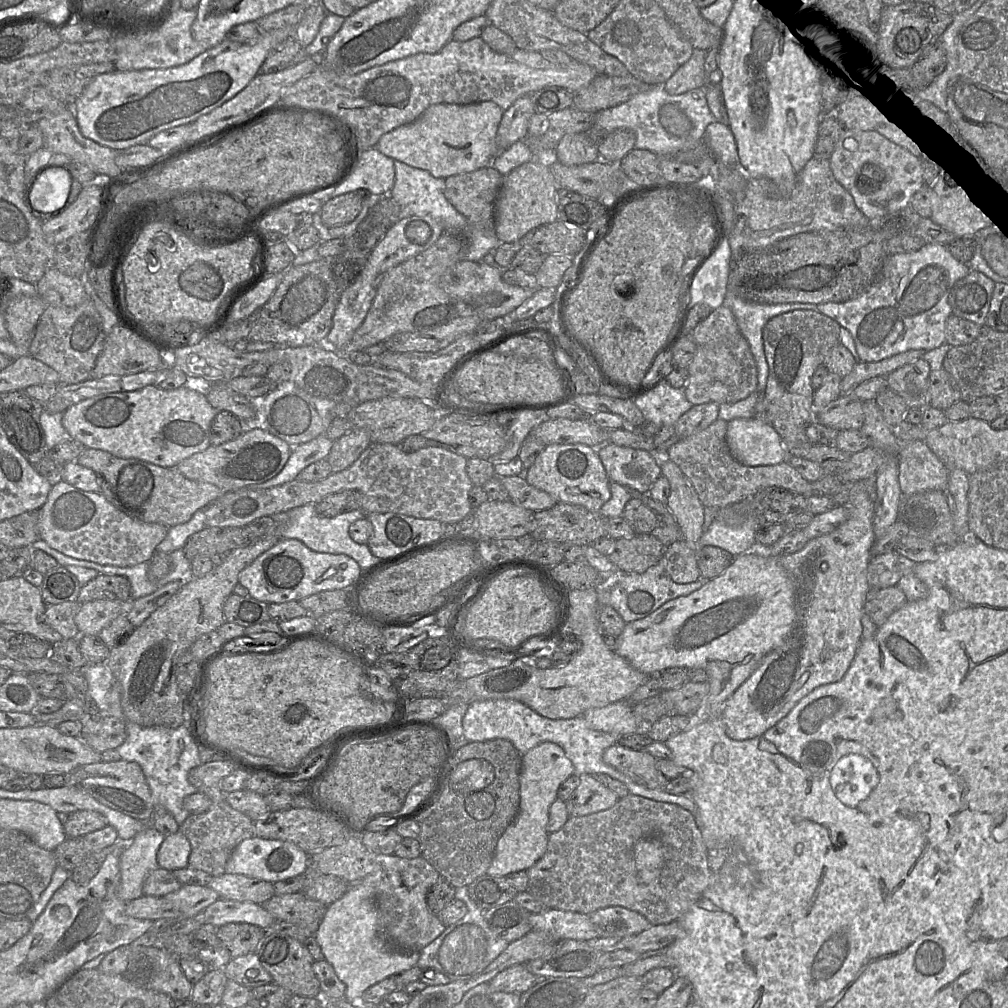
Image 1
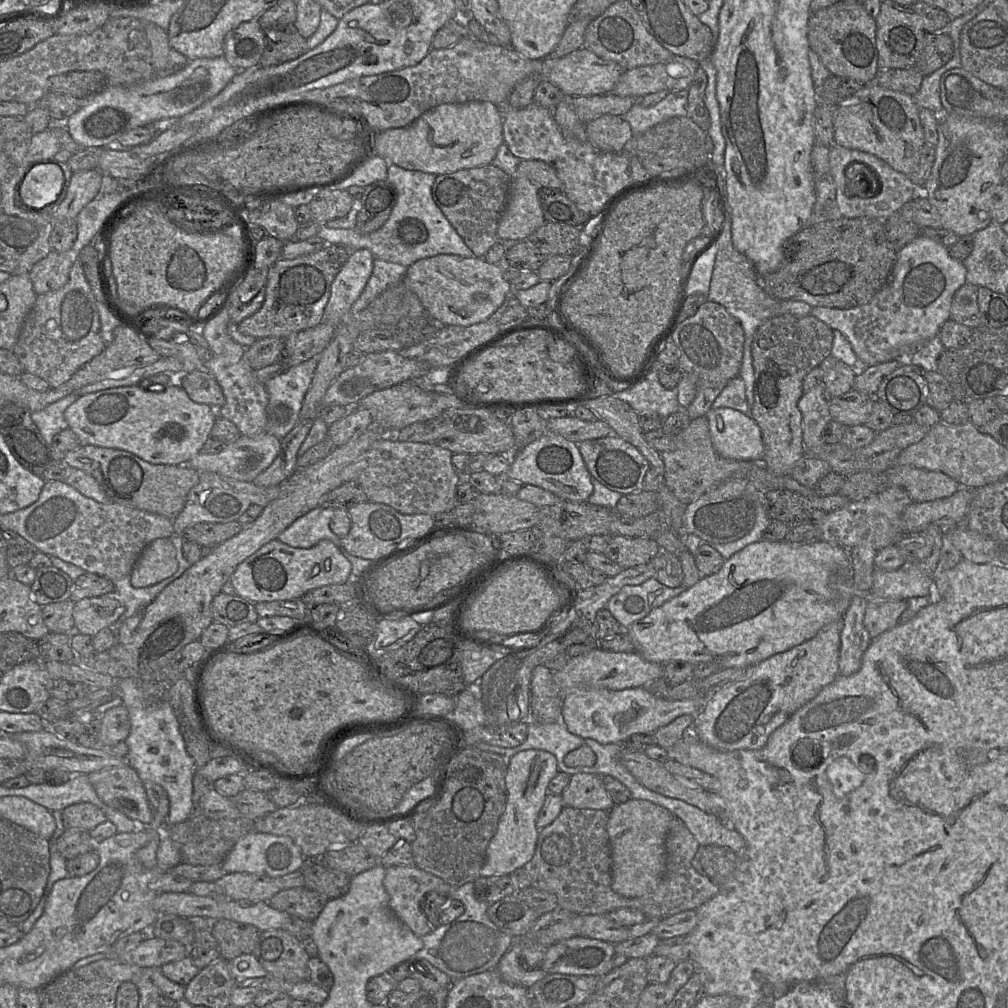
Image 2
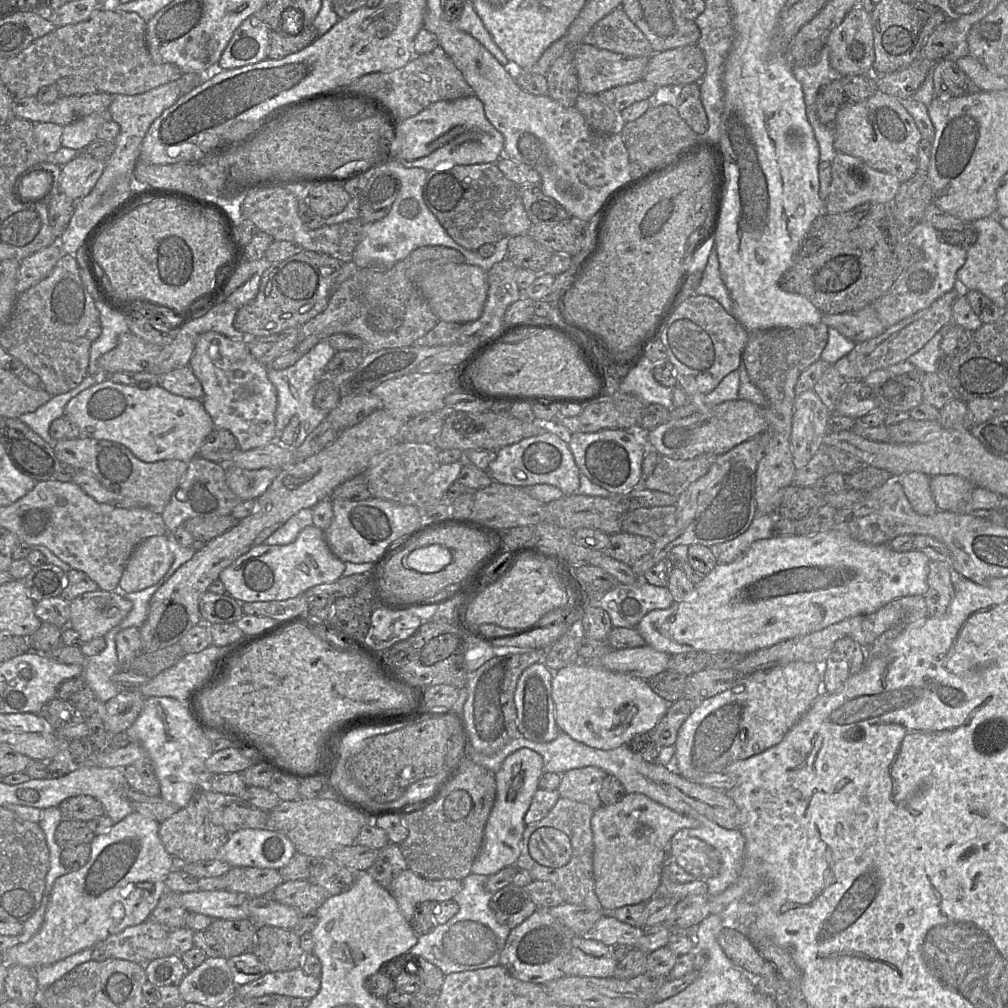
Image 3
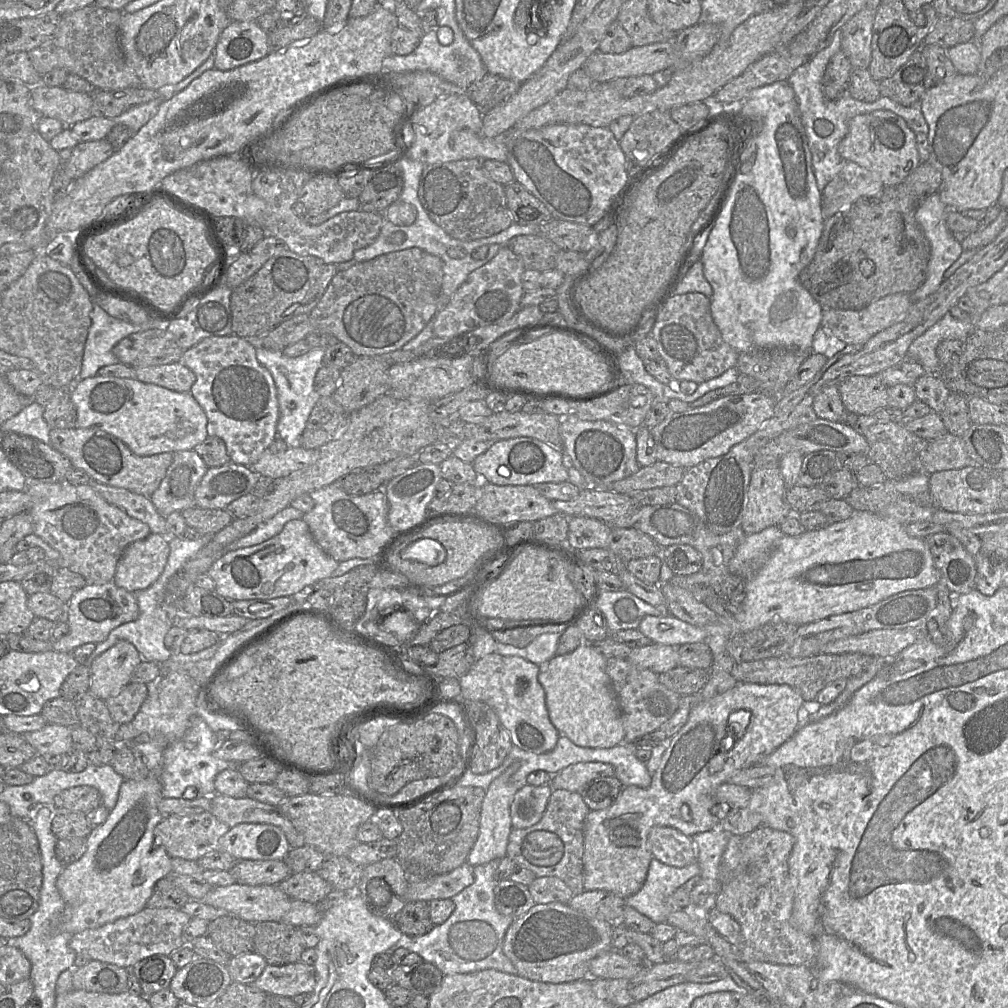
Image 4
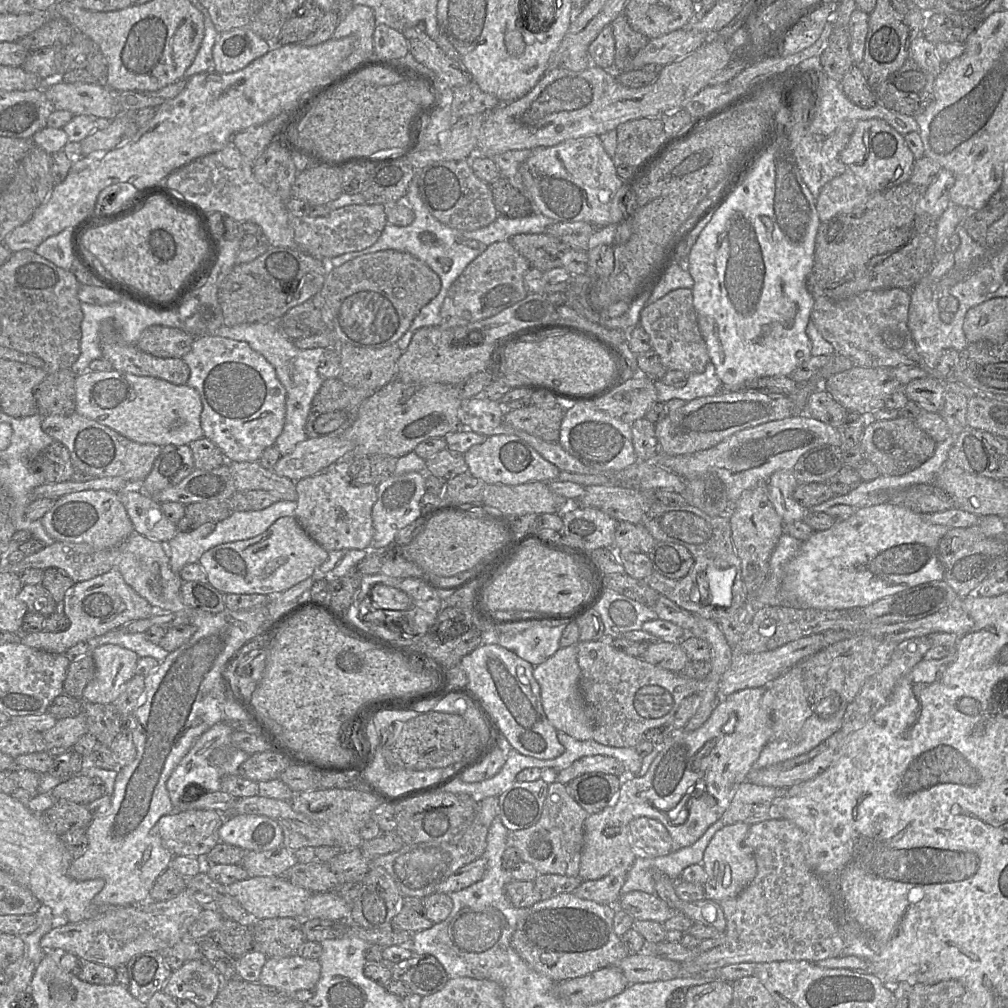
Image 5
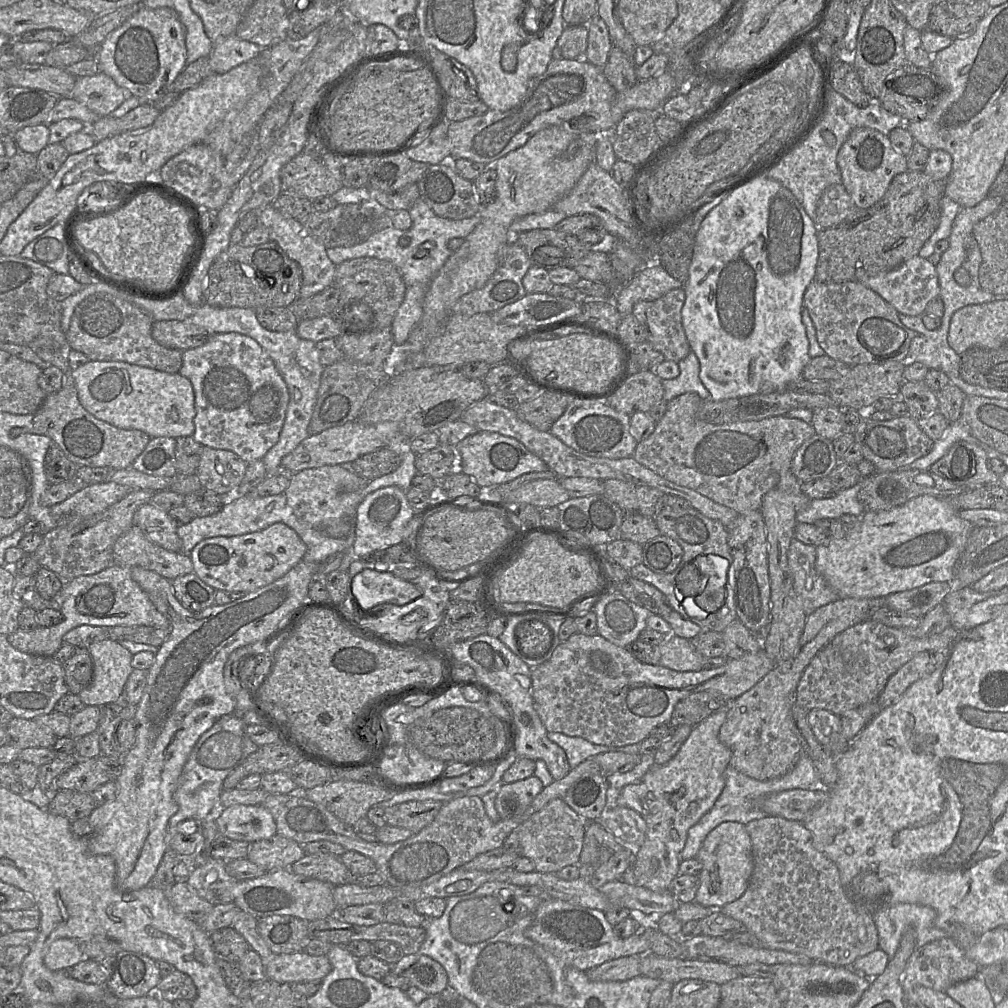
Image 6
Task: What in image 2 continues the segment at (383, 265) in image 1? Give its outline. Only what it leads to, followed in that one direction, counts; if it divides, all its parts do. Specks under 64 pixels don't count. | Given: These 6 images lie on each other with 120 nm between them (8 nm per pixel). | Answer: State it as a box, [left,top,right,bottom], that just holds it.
[323,248,374,322]

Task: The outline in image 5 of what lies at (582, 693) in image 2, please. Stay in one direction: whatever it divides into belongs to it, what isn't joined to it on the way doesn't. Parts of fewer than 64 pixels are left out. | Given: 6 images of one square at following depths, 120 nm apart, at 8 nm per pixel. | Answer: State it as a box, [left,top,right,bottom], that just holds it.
[533,644,593,740]

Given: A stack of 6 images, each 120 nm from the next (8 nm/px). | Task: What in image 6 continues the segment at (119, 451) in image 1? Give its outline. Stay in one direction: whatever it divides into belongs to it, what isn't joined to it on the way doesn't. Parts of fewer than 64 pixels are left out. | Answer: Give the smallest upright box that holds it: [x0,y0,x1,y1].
[73,361,195,437]

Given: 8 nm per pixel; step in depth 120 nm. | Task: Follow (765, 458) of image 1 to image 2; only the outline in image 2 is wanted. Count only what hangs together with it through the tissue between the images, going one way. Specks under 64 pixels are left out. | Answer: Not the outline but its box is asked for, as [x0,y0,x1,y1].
[705,408,764,464]

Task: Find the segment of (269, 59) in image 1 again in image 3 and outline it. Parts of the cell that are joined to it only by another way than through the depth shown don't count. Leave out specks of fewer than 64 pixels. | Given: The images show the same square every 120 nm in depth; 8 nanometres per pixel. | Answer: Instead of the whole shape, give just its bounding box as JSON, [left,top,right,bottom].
[267,17,318,59]

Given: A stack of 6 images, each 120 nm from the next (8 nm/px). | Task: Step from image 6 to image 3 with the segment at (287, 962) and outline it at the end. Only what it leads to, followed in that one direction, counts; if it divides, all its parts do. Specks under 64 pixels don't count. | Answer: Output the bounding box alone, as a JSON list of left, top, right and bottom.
[235,968,320,1000]

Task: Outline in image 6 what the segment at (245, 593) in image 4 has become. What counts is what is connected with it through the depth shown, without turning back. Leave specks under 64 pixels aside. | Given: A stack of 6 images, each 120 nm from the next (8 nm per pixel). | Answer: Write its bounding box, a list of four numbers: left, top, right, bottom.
[189,523,306,593]

